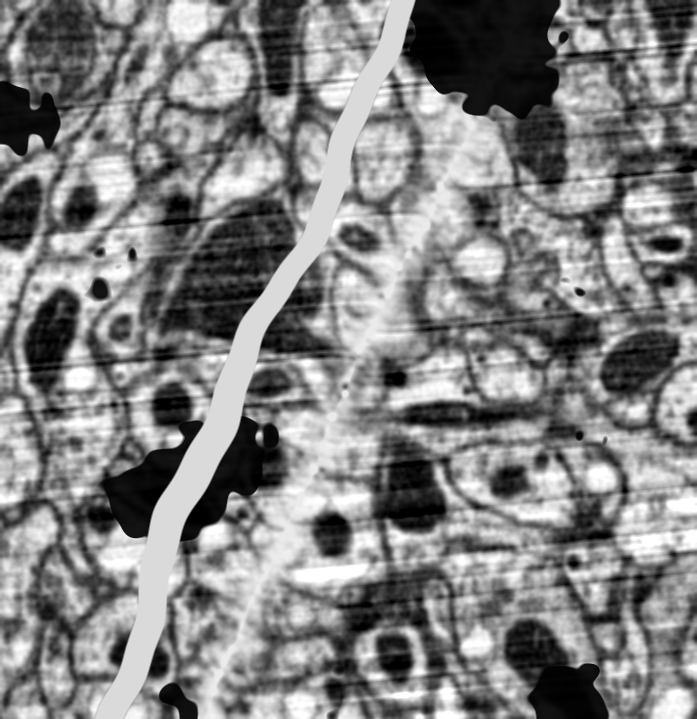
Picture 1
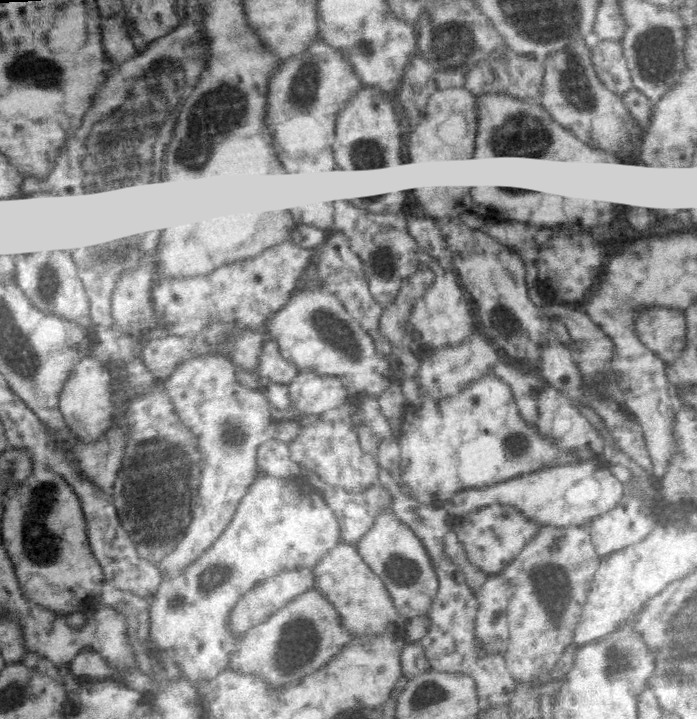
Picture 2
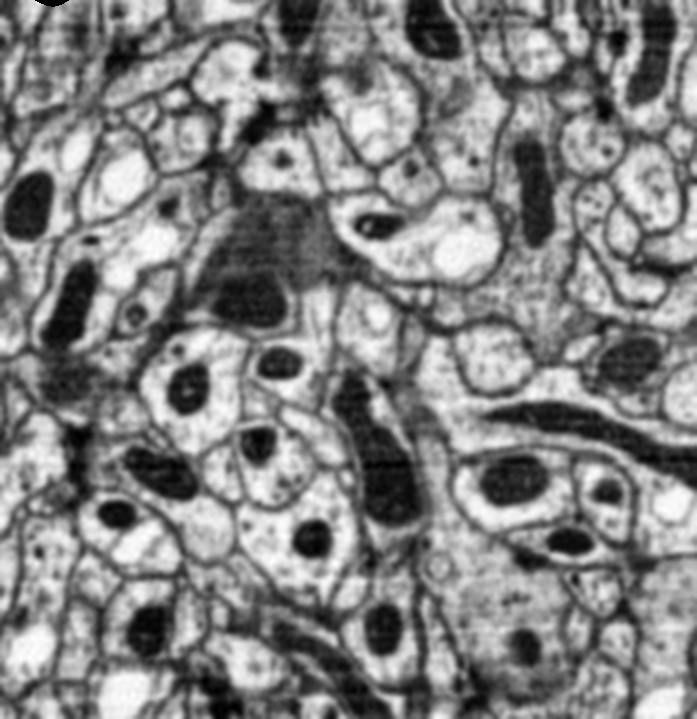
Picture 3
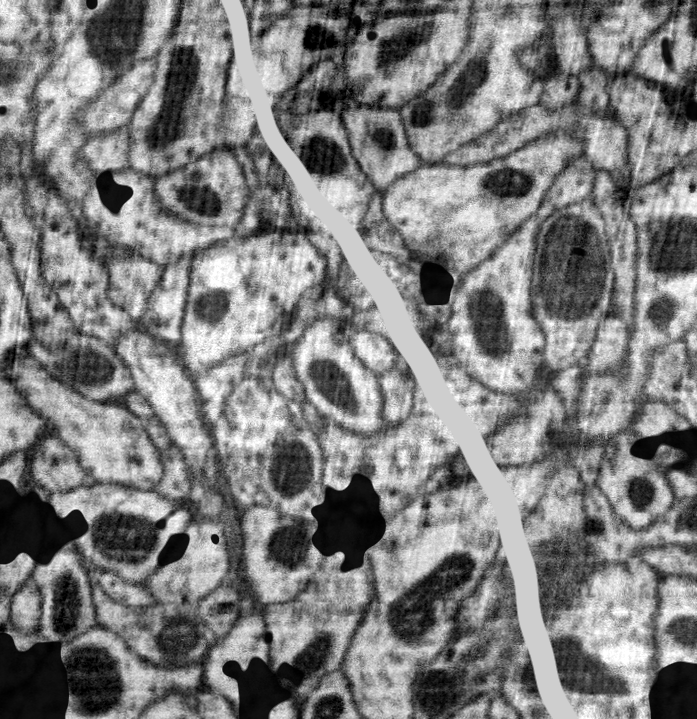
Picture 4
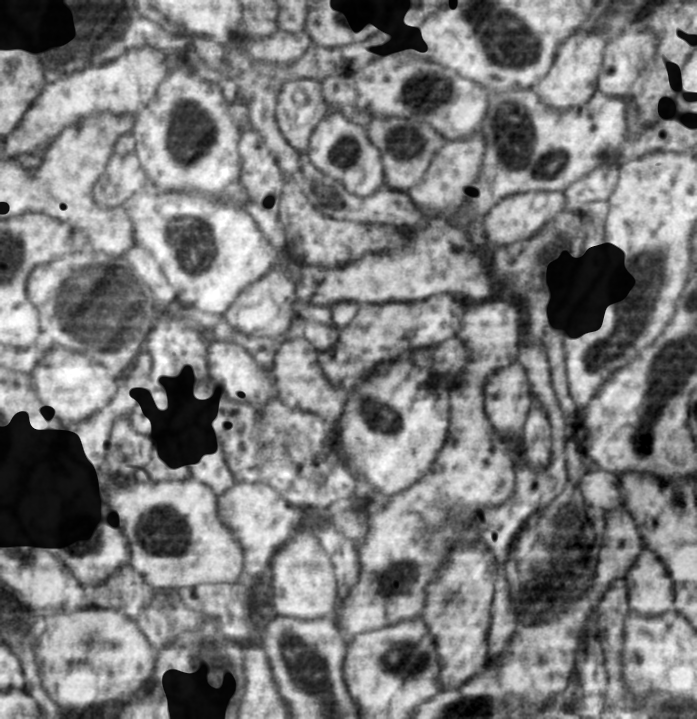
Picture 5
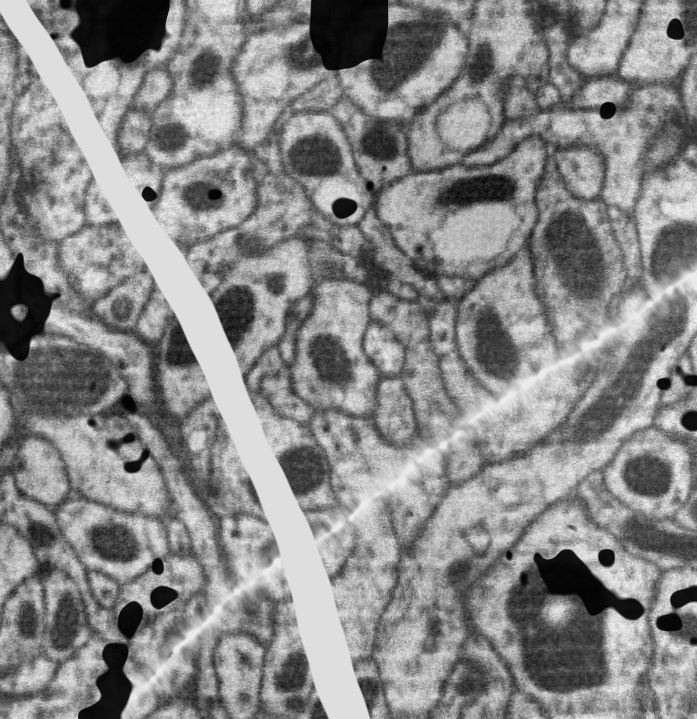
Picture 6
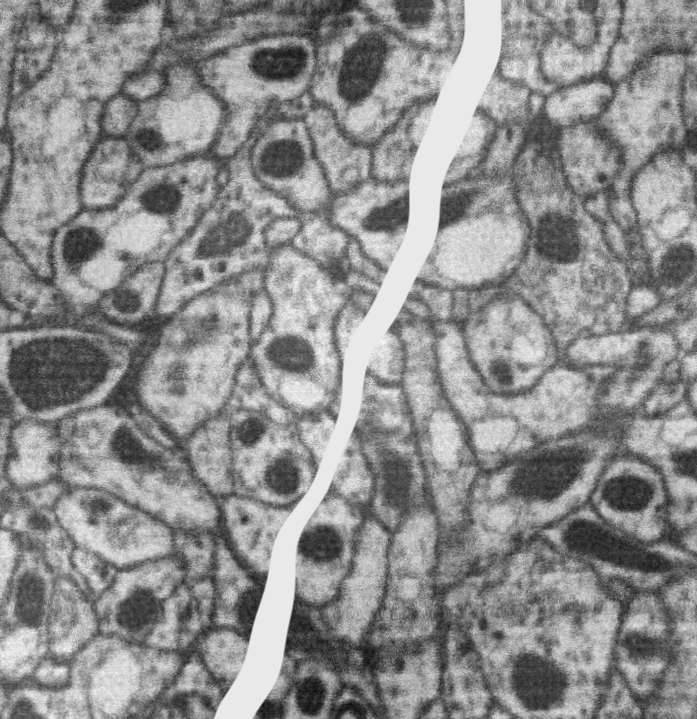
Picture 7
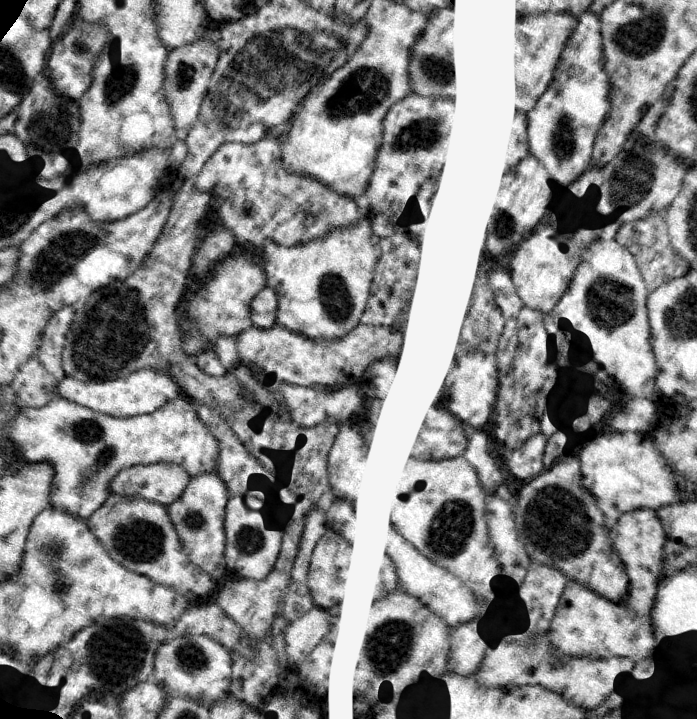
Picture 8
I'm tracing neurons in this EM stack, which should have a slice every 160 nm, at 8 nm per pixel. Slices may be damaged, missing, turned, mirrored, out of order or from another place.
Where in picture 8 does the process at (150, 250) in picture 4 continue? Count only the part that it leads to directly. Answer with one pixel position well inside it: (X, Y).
(444, 593)

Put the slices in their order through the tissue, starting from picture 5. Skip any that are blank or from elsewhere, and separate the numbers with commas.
5, 8, 2, 4, 6, 7, 3, 1

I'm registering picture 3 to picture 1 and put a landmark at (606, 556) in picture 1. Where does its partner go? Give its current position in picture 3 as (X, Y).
(596, 562)

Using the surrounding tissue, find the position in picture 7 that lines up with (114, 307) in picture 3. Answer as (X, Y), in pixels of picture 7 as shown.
(101, 303)

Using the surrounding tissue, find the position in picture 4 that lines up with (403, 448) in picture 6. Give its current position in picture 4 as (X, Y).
(389, 450)

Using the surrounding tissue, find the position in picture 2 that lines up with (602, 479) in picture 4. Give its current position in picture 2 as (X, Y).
(88, 305)

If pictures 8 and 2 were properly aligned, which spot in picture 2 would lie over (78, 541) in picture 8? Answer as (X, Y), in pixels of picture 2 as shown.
(253, 686)

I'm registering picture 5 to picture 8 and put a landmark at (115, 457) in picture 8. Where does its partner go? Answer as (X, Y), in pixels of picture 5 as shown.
(499, 164)

